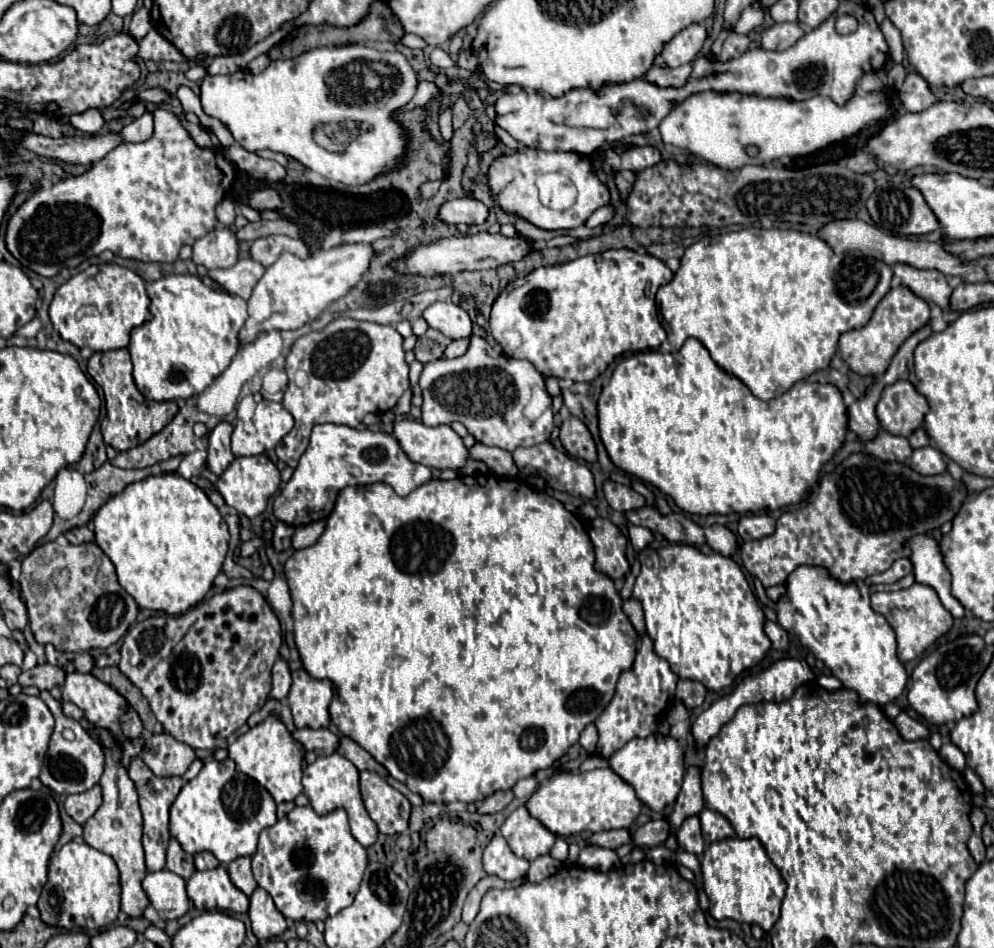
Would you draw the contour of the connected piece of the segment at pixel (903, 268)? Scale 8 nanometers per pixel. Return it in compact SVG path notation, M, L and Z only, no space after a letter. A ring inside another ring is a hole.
M895 264L893 272L913 294L937 304L941 310L949 310L949 296L953 294L953 288L949 286L945 274L937 270L917 270L907 264Z

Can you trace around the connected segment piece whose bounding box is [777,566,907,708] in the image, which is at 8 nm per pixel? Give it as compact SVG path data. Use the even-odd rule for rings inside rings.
M801 566L797 568L789 580L787 580L787 594L777 602L777 618L779 624L785 630L793 630L799 640L819 658L825 662L825 666L831 670L835 678L841 680L845 688L851 688L859 694L861 704L875 704L879 708L887 706L895 698L901 696L901 692L907 686L907 670L897 658L897 638L889 622L873 612L869 606L869 588L865 582L857 580L853 584L841 584L833 578L823 568L809 568Z

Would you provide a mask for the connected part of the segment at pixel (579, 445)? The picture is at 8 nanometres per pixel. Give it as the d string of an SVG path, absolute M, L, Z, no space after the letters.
M569 416L561 424L559 440L561 440L561 444L569 456L579 458L579 460L587 460L587 462L597 460L595 442L593 442L587 426L577 416Z

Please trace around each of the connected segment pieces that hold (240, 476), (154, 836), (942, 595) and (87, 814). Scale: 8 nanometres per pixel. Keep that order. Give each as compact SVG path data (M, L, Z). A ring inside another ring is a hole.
M259 454L259 456L237 456L229 464L229 468L219 476L215 486L227 506L235 508L239 514L255 518L267 508L269 498L279 490L279 484L281 484L281 474L277 466L265 454Z
M137 756L133 764L129 766L129 776L137 786L139 792L139 806L143 812L143 850L145 850L145 866L149 872L157 872L165 868L165 850L167 842L171 838L169 834L169 808L173 800L177 798L179 790L183 788L185 780L181 776L169 776L169 778L157 778L153 772L145 766L145 762Z
M915 534L907 540L907 546L911 550L909 560L913 562L915 582L931 586L937 592L943 606L955 618L963 618L965 610L951 594L951 574L943 562L939 542L931 534Z
M99 784L89 788L89 792L73 794L73 796L67 796L65 800L65 812L77 824L85 824L87 818L91 818L99 806L101 806L101 786Z

